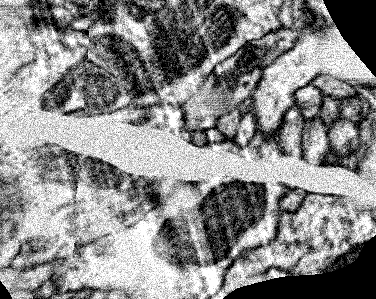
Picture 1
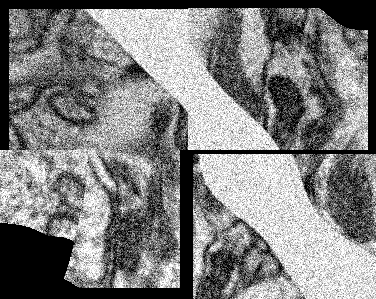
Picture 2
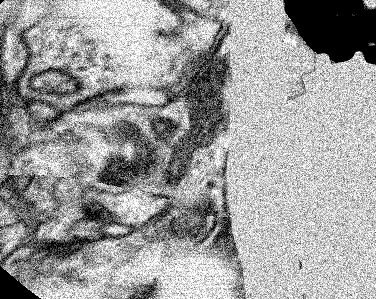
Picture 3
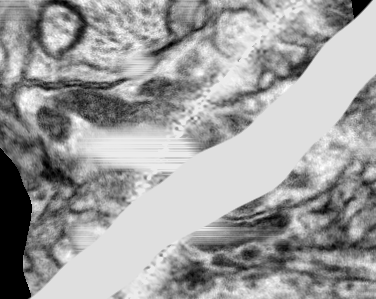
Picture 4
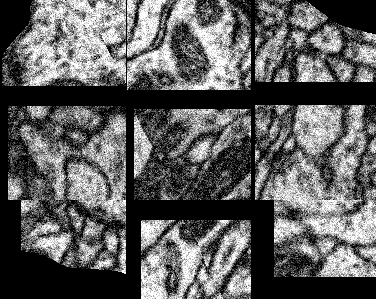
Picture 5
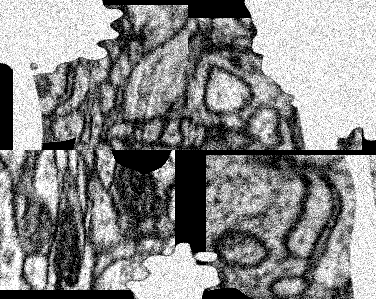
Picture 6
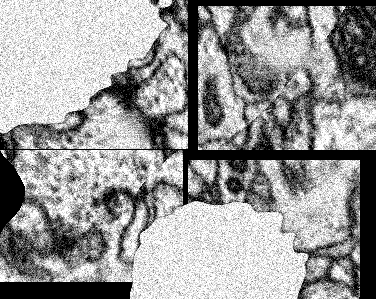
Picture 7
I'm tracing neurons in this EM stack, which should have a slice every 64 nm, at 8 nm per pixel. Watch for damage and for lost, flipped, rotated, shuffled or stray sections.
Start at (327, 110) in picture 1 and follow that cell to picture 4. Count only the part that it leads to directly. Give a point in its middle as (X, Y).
(42, 264)

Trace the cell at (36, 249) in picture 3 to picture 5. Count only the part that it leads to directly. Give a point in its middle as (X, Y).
(90, 239)

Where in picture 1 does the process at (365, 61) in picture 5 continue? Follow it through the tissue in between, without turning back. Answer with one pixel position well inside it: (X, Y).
(316, 143)

